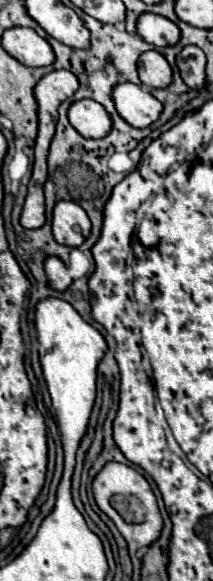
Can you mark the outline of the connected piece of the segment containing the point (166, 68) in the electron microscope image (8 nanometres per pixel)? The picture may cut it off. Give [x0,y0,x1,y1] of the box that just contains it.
[138,51,172,89]

